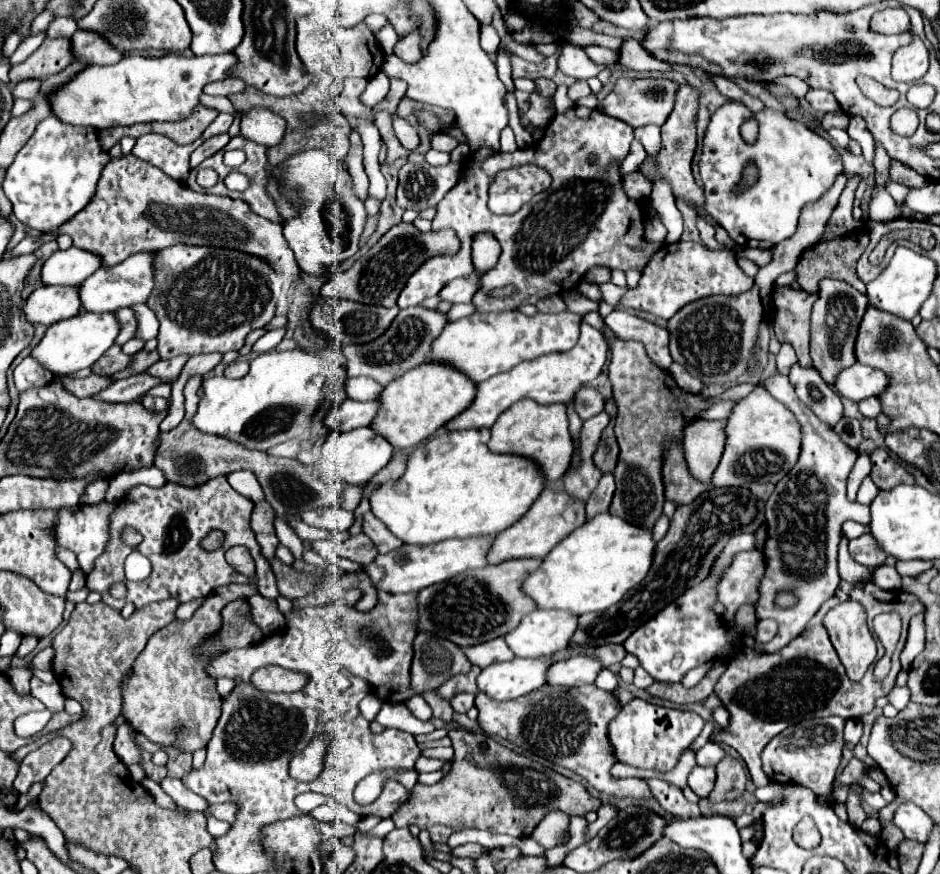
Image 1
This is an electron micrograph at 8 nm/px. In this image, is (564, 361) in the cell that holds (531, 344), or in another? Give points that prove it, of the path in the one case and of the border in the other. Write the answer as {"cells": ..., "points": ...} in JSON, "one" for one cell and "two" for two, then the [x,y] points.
{"cells":"two","points":[[477,383],[483,383],[497,374],[508,372],[521,362],[534,360],[545,354],[570,350],[578,342],[582,322]]}

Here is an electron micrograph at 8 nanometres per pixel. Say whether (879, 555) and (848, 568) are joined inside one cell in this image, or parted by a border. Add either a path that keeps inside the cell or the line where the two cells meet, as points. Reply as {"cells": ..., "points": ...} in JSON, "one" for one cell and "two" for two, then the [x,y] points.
{"cells":"two","points":[[850,539],[848,543],[848,549],[851,553],[851,556],[864,567],[875,569]]}

